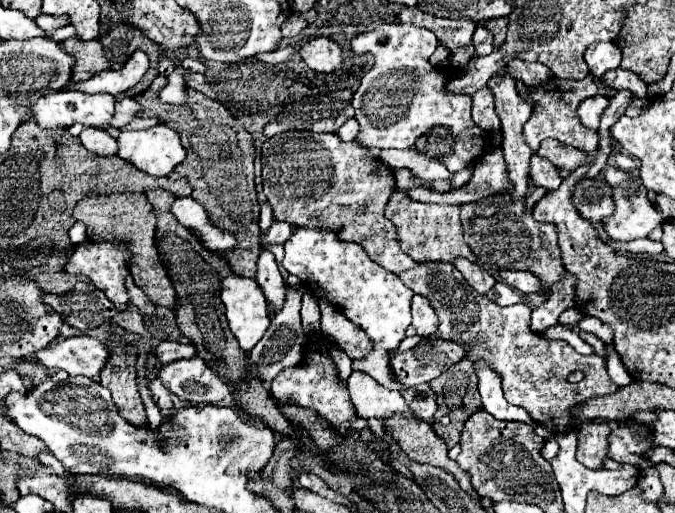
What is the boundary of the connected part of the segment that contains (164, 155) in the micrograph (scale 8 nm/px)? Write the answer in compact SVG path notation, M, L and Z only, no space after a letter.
M155 125L143 131L121 131L107 127L106 131L119 143L119 157L131 161L139 171L167 177L175 165L185 159L181 139L167 125Z

